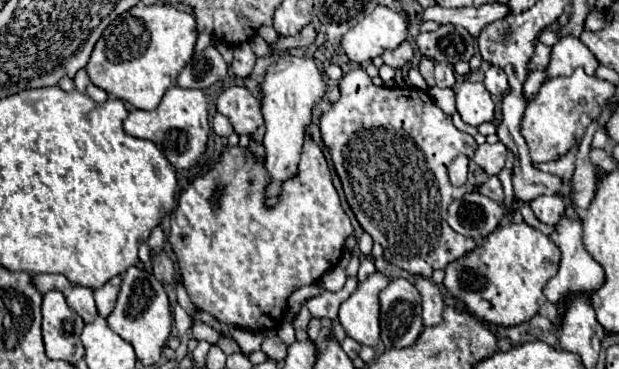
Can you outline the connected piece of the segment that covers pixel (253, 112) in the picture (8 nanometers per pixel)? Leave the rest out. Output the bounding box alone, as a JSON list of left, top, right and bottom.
[216,87,264,135]

